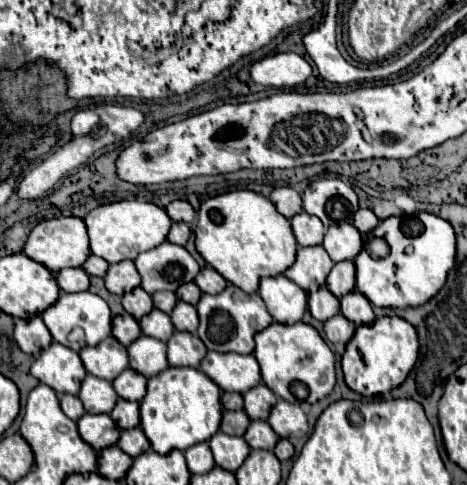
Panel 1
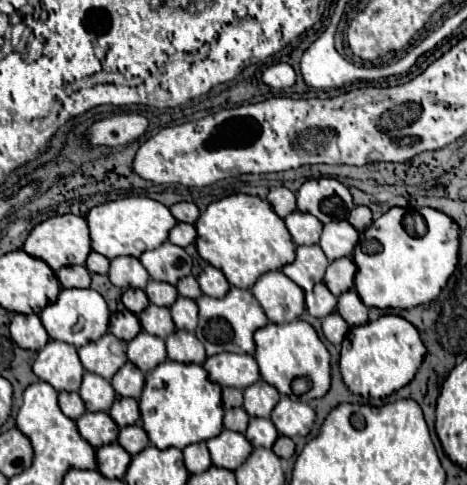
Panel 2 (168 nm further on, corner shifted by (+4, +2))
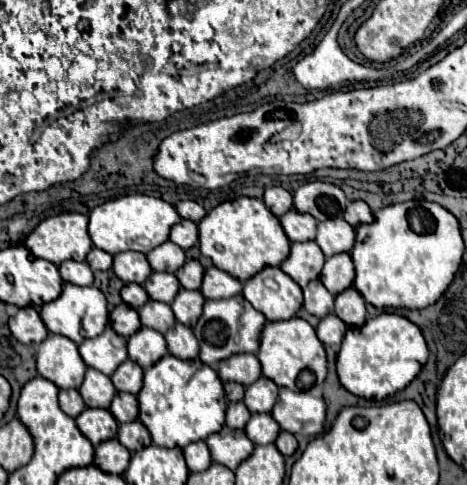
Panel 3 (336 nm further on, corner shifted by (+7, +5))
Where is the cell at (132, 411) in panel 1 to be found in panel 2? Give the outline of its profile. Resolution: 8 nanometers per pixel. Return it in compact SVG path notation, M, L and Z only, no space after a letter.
M117 398L109 410L109 416L117 422L117 426L139 424L139 404L133 398Z

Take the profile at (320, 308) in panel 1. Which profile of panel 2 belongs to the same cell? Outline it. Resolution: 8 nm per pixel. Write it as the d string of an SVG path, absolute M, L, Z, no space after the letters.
M317 284L311 292L305 294L307 300L307 310L315 318L325 318L335 312L335 302L337 298L327 290L325 284Z

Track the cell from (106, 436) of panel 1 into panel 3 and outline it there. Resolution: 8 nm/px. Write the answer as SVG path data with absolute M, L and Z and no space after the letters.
M84 409L76 417L76 425L94 445L114 439L118 433L118 421L108 409Z

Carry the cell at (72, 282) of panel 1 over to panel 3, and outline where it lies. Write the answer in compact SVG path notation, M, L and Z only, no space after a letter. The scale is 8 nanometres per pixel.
M64 261L58 267L60 275L64 281L74 283L74 285L92 285L94 275L92 269L88 267L88 263L78 263L78 261Z

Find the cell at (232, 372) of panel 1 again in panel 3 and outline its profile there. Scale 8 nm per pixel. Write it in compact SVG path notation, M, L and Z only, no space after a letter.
M234 355L226 361L220 361L218 365L218 375L224 381L236 381L242 385L252 385L260 375L260 361L256 355Z

